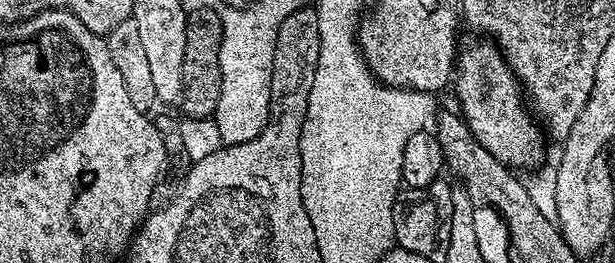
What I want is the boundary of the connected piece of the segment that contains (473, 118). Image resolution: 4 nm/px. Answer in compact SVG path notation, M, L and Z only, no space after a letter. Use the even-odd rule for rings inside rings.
M476 40L480 42L468 42L459 47L454 65L454 87L456 86L456 98L460 101L458 107L464 123L470 128L470 132L494 156L503 166L517 168L516 166L541 165L544 158L544 142L540 139L541 127L534 117L533 111L526 105L526 94L522 89L522 83L517 78L508 59L504 57L504 51L491 40Z

